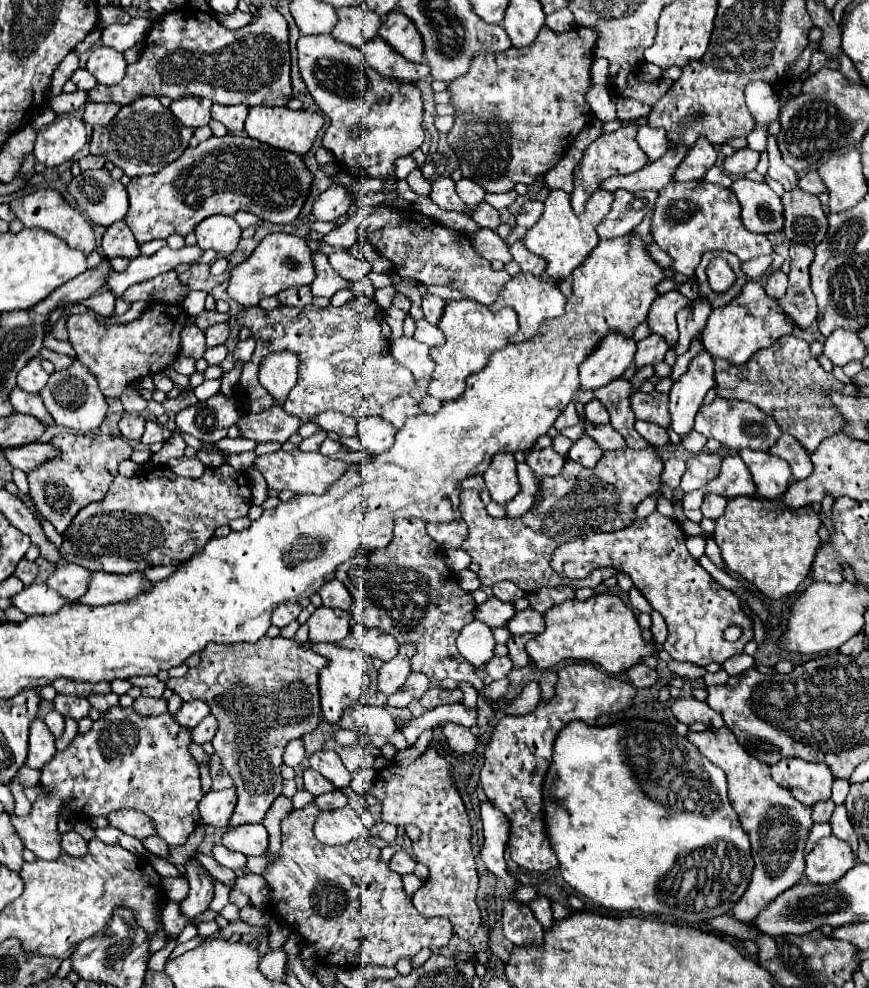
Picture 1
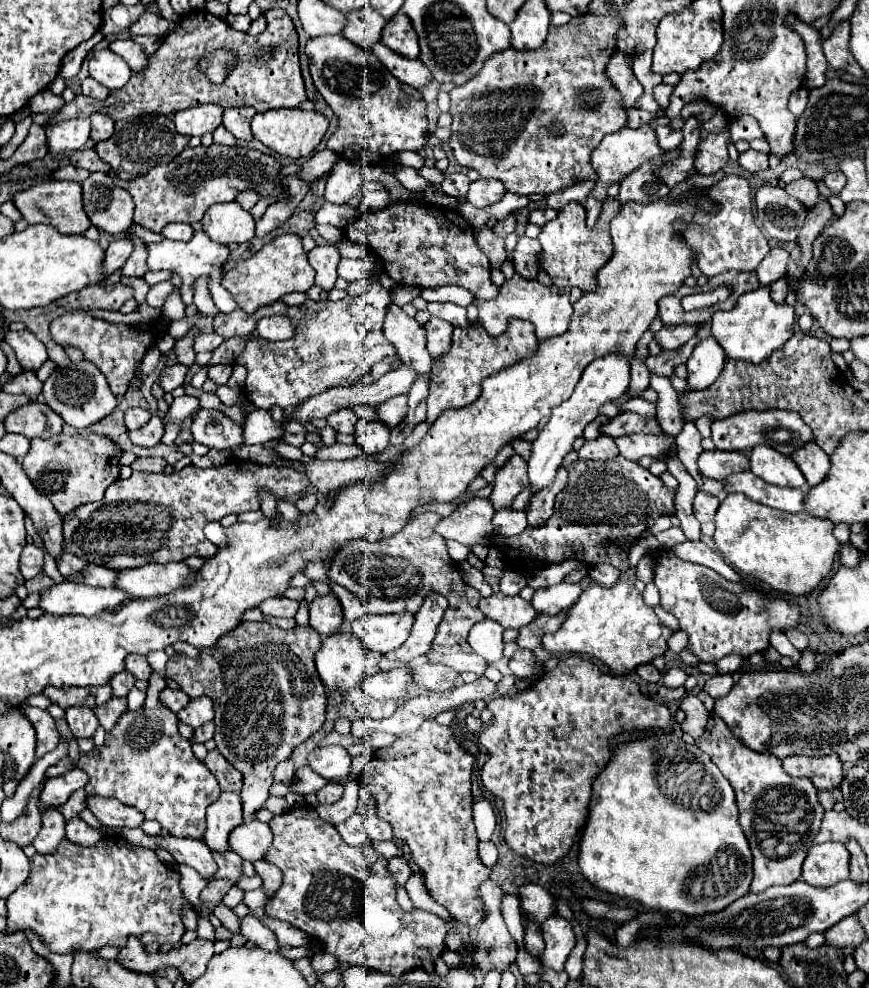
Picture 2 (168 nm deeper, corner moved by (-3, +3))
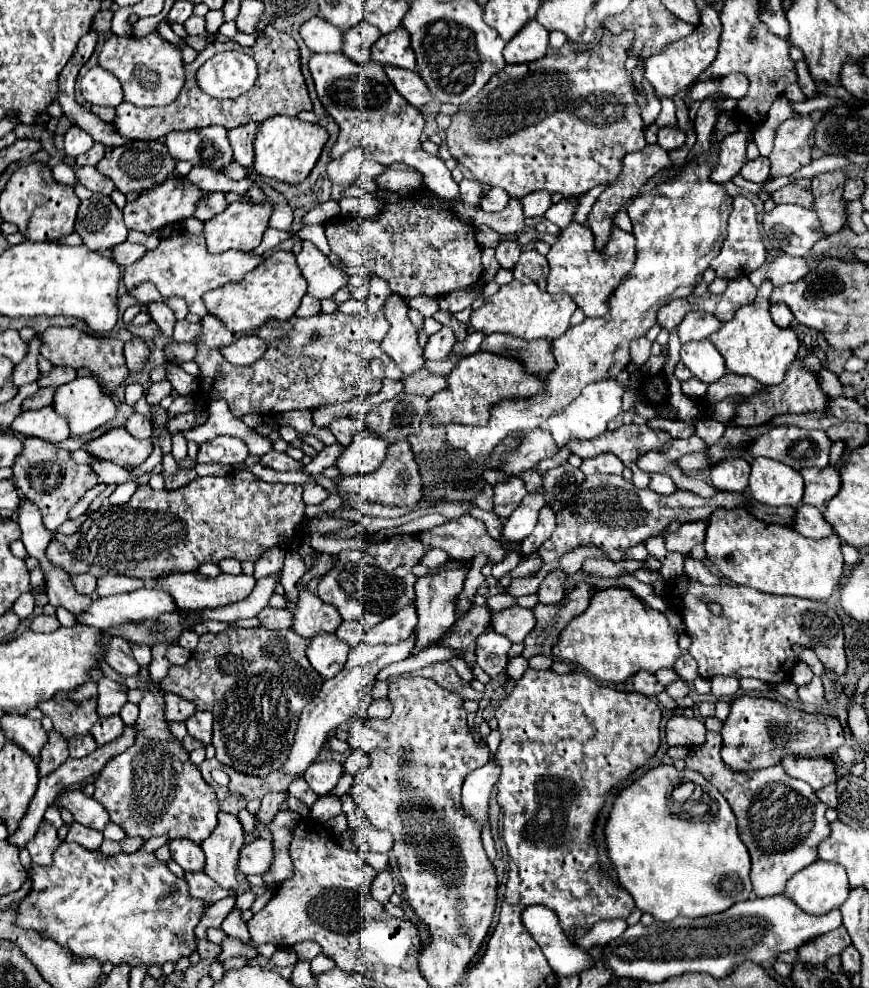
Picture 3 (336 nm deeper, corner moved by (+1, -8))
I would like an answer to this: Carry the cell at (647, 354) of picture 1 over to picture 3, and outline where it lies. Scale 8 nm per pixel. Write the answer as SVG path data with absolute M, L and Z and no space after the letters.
M692 310L692 312L686 314L686 318L678 326L678 330L680 330L682 342L690 342L690 340L706 340L706 338L710 338L712 332L720 330L720 326L722 326L722 322L716 316L704 312L704 310L700 310L700 312Z

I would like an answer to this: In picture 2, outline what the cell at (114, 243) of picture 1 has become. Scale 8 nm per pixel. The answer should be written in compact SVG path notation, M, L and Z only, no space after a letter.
M128 231L124 237L128 237L128 241L132 241L134 251L132 251L132 255L128 257L126 265L122 267L122 273L128 275L128 277L144 277L144 273L148 271L148 267L146 267L146 255L148 255L148 253L146 253L146 243L144 243L140 237L132 235L130 231Z

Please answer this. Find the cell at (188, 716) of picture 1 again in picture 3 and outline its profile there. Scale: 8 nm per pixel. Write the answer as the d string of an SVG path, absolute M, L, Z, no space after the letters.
M196 712L186 720L188 734L196 740L200 740L204 746L210 744L212 740L212 724L214 724L214 714L212 712Z

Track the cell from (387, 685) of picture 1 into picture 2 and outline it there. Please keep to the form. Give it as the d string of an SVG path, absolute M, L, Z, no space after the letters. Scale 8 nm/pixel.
M436 593L428 595L428 599L424 599L420 611L416 613L416 621L414 621L412 631L410 631L408 639L404 641L404 645L400 649L388 653L386 657L408 665L412 659L424 655L432 645L436 627L442 621L442 613L446 607L448 607L448 601L442 595L436 595Z

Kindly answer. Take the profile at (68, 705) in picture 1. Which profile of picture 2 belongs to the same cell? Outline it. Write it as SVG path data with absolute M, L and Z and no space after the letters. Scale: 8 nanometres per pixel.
M68 707L64 717L66 717L74 737L92 737L98 727L96 715L88 707Z

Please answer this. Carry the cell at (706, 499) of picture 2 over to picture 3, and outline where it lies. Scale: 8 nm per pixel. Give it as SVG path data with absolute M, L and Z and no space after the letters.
M686 522L686 524L680 524L678 530L666 532L666 536L664 536L666 548L670 552L688 554L692 550L692 546L704 542L704 530L706 530L704 522Z

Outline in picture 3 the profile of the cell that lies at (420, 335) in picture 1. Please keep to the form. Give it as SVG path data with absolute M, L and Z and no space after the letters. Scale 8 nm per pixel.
M442 328L440 332L436 332L434 336L428 338L428 344L424 348L424 358L426 360L444 360L452 346L456 344L456 338L452 334L452 328Z

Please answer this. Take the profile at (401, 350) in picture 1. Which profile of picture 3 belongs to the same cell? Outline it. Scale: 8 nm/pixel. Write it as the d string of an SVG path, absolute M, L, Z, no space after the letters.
M392 294L384 306L390 330L382 340L382 350L402 368L404 374L414 374L422 368L424 356L418 346L418 330L406 316L406 304L398 294Z

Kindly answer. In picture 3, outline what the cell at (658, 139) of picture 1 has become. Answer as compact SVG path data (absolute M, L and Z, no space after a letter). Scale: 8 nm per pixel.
M660 128L658 132L658 144L664 148L664 150L676 150L684 144L686 136L680 128Z

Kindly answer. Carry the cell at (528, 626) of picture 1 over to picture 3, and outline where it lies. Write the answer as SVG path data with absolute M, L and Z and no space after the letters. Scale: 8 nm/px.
M550 570L538 588L538 598L542 604L558 604L564 598L564 582L568 574L564 570Z

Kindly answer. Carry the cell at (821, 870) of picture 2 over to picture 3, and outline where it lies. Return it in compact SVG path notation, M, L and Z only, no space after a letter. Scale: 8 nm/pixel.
M816 860L788 880L784 896L788 896L802 912L820 916L838 910L846 902L848 892L848 878L842 866Z

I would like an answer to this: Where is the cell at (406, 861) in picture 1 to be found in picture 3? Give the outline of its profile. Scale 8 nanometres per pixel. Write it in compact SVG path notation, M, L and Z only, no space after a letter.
M380 872L372 884L372 896L380 902L386 904L390 900L394 892L394 884L392 884L392 876L388 872Z

